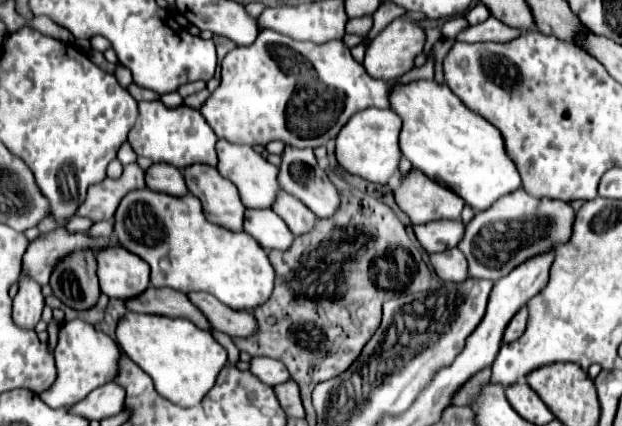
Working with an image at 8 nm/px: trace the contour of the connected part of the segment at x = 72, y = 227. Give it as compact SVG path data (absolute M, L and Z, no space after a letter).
M75 216L66 224L66 228L71 232L87 232L93 225L89 218Z

